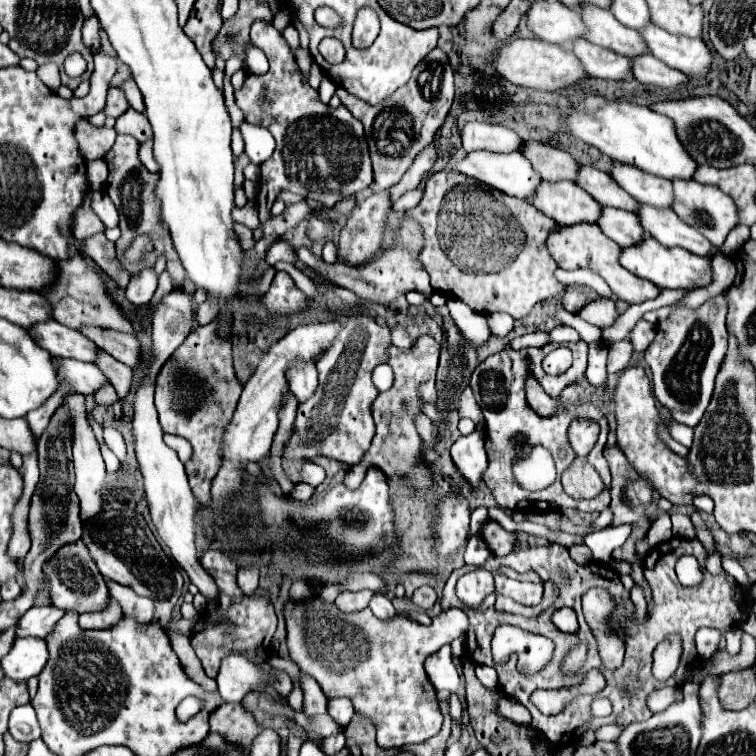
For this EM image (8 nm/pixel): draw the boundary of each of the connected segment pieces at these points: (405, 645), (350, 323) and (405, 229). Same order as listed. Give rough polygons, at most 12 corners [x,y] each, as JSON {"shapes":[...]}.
{"shapes":[[[286,604],[290,658],[346,696],[380,748],[436,736],[424,660],[468,630],[460,608]],[[368,312],[316,364],[284,456],[354,466],[374,436],[372,372],[390,328]],[[402,216],[394,242],[366,266],[300,262],[362,300],[388,304],[406,290],[432,294],[420,266],[420,226]]]}

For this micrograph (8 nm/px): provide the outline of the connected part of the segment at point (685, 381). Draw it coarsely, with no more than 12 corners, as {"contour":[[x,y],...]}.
{"contour":[[724,296],[674,308],[644,352],[656,400],[694,428],[728,348]]}

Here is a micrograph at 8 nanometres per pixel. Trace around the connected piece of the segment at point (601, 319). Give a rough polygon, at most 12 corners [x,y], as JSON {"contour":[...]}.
{"contour":[[610,298],[592,300],[578,316],[598,328],[616,322]]}

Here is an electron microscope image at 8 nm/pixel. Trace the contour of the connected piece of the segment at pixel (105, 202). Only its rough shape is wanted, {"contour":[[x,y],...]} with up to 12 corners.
{"contour":[[92,190],[90,206],[106,228],[118,226],[118,212],[104,190]]}

